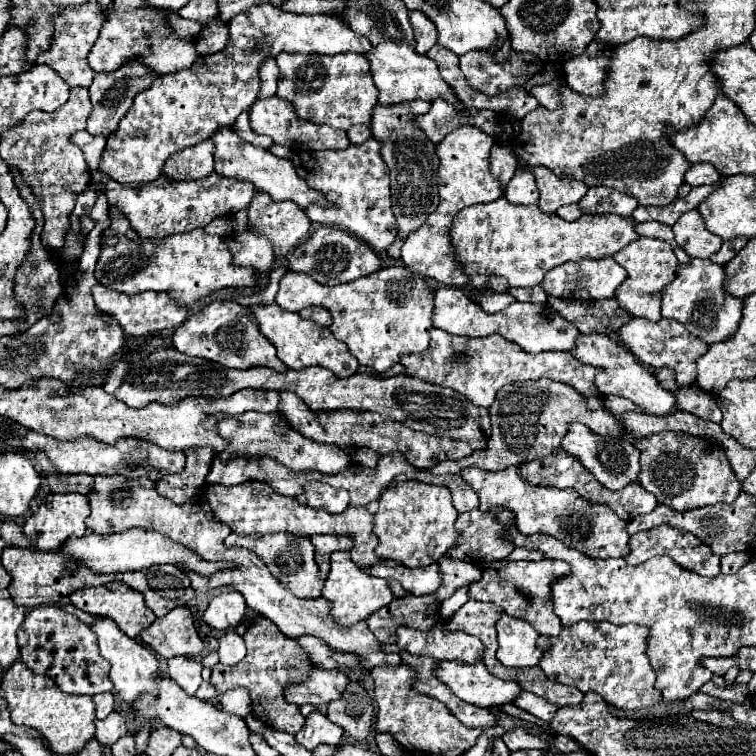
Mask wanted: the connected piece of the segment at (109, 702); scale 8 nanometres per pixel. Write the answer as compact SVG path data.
M102 692L94 696L94 704L96 704L96 718L106 718L112 710L114 710L114 694L112 692Z

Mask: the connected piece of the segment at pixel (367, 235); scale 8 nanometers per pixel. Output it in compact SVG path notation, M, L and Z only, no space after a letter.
M374 138L366 140L360 146L348 146L346 150L326 150L326 152L294 152L292 164L296 172L306 178L306 182L324 192L336 208L322 208L322 206L308 206L306 214L312 222L320 224L338 224L344 226L348 232L356 234L360 240L368 242L378 254L386 254L388 246L394 244L398 226L392 214L390 193L390 177L386 164L380 158L380 142Z

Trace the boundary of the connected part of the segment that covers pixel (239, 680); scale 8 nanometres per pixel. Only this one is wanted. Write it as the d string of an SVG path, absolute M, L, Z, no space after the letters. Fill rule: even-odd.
M262 616L253 618L252 626L244 634L244 642L248 646L246 658L234 666L216 664L212 668L210 682L220 692L232 690L236 686L248 688L250 698L252 698L252 714L254 716L262 718L266 722L266 726L270 726L274 730L296 734L304 726L304 716L300 714L298 706L286 702L284 686L306 681L310 674L310 668L312 668L309 655L302 650L296 640L286 637L273 622Z

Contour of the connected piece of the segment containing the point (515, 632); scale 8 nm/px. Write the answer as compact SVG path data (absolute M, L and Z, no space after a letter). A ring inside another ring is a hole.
M502 612L500 620L496 622L496 630L498 630L496 658L504 666L524 668L536 666L540 662L542 650L536 646L538 632L530 624Z

